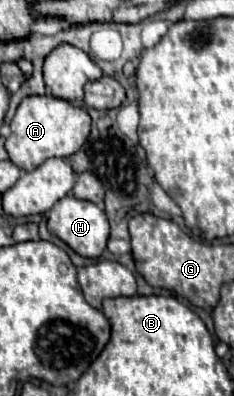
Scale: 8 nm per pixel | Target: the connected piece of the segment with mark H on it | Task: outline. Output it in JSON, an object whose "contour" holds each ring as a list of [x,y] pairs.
{"contour":[[[74,195],[62,197],[62,199],[50,209],[50,213],[48,213],[48,229],[50,229],[50,233],[54,233],[58,239],[62,239],[70,249],[74,249],[78,255],[90,257],[90,259],[96,259],[96,257],[102,255],[102,251],[106,249],[108,233],[110,233],[110,225],[108,225],[106,213],[104,213],[102,209],[98,209],[94,203],[76,199]]]}

